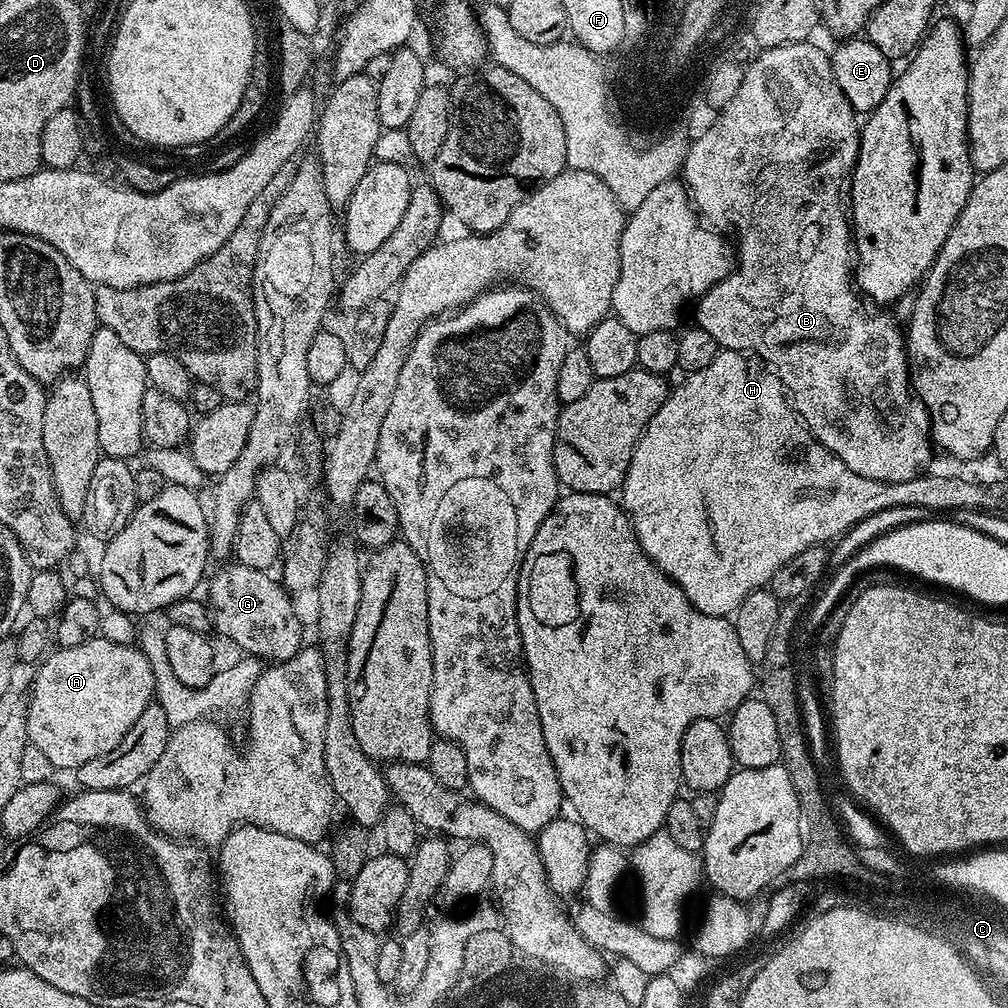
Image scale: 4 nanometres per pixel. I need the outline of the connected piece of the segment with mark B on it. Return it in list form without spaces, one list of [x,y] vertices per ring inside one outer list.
[[[805,42],[802,44],[783,44],[777,48],[763,49],[763,51],[759,53],[761,56],[758,57],[752,65],[749,66],[748,64],[747,67],[744,68],[744,77],[742,78],[742,84],[738,87],[737,94],[735,94],[734,98],[731,98],[728,105],[719,109],[719,111],[715,113],[716,118],[714,117],[711,121],[710,130],[707,131],[702,138],[698,138],[697,141],[693,142],[693,146],[690,149],[690,154],[687,154],[684,159],[682,183],[687,191],[689,200],[692,201],[693,208],[696,209],[697,213],[699,213],[699,215],[703,217],[703,219],[707,221],[713,229],[724,230],[720,228],[724,228],[727,224],[729,224],[729,226],[736,231],[734,248],[738,253],[738,263],[735,265],[734,271],[732,271],[732,273],[729,274],[725,280],[719,280],[719,282],[717,282],[717,284],[715,284],[709,292],[705,292],[703,296],[699,297],[697,304],[700,305],[696,308],[695,323],[702,330],[706,330],[706,334],[710,334],[710,338],[714,338],[717,345],[719,345],[721,349],[731,350],[733,352],[750,352],[759,356],[765,364],[769,365],[779,380],[783,382],[785,389],[787,389],[790,393],[791,407],[794,409],[795,415],[799,417],[799,419],[800,416],[804,419],[801,420],[803,427],[807,428],[808,431],[811,432],[812,437],[814,437],[814,439],[816,439],[816,441],[818,441],[822,446],[826,446],[826,450],[830,450],[838,458],[842,458],[842,462],[846,462],[846,466],[850,466],[850,470],[854,474],[862,474],[862,478],[874,478],[875,480],[885,480],[886,482],[902,482],[903,480],[909,480],[910,478],[921,475],[921,473],[927,469],[924,467],[931,462],[934,448],[930,443],[929,433],[925,431],[925,429],[923,432],[923,430],[920,429],[914,421],[912,421],[912,416],[908,413],[908,407],[911,406],[913,397],[910,395],[910,369],[908,367],[908,349],[906,347],[905,333],[902,331],[901,325],[899,328],[898,325],[892,324],[891,318],[884,313],[887,311],[872,310],[876,312],[867,312],[867,310],[864,309],[865,301],[862,299],[861,293],[858,291],[854,283],[854,252],[850,247],[850,177],[852,174],[852,168],[856,165],[856,159],[858,158],[858,150],[860,149],[860,129],[862,124],[858,119],[858,113],[856,113],[850,106],[850,102],[846,96],[842,94],[842,90],[834,78],[834,74],[832,73],[832,61],[829,53],[827,51],[823,52],[818,45],[812,43],[813,42]]]

